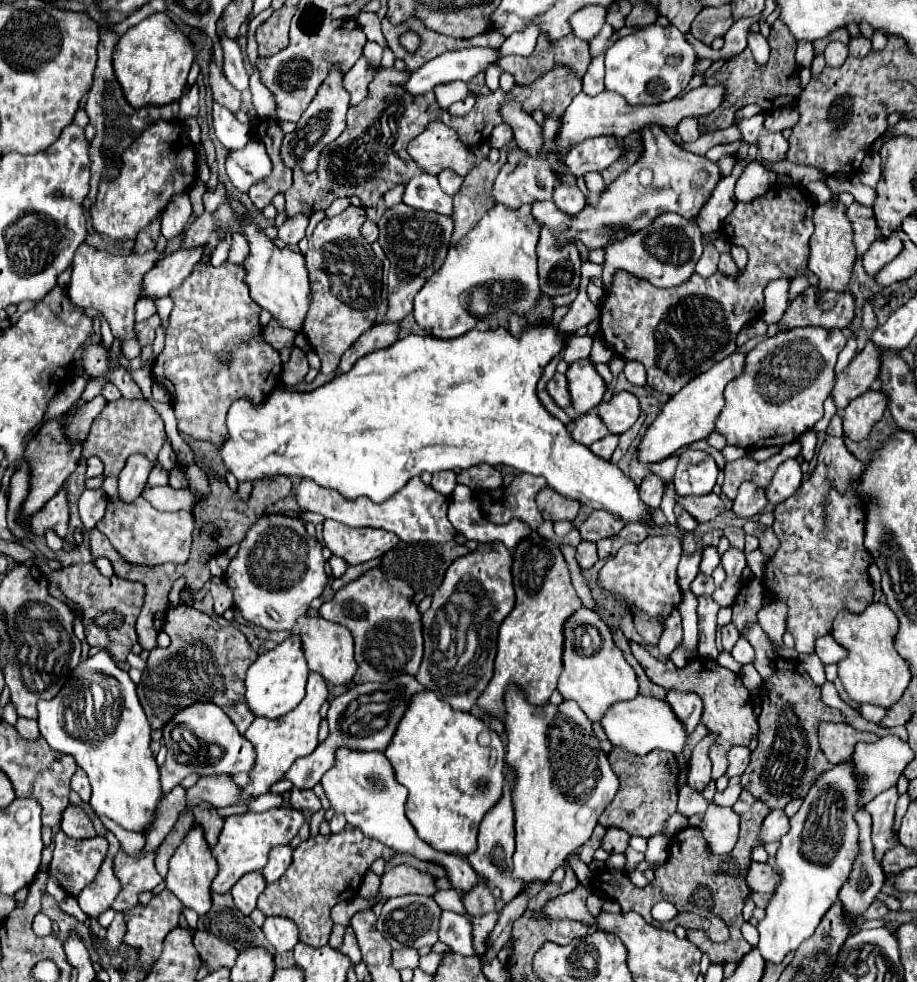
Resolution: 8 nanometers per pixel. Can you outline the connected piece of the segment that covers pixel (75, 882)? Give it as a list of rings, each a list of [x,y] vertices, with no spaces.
[[[62,831],[54,837],[54,851],[50,861],[50,873],[58,879],[62,889],[76,897],[100,871],[108,853],[108,841],[104,837],[92,839],[68,839]]]

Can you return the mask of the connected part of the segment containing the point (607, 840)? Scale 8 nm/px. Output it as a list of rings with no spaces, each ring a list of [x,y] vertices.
[[[612,827],[606,831],[602,839],[602,849],[608,853],[624,853],[628,847],[628,841],[630,841],[630,835],[624,829]]]

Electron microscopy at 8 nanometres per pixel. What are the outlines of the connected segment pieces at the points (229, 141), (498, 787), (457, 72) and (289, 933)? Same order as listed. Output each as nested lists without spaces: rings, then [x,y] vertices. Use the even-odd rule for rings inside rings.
[[[218,103],[212,105],[212,127],[214,135],[228,151],[236,151],[250,141],[250,125],[240,123],[234,113]]]
[[[422,691],[412,695],[408,703],[408,711],[402,715],[400,725],[392,737],[392,743],[386,747],[384,755],[388,757],[394,777],[400,785],[408,789],[406,799],[406,817],[416,829],[418,837],[428,845],[436,847],[436,851],[454,853],[454,855],[468,855],[476,849],[476,835],[478,825],[486,811],[490,811],[502,795],[504,787],[504,741],[492,731],[492,741],[486,747],[481,740],[491,739],[491,730],[486,721],[474,717],[472,713],[460,713],[442,703],[432,691]]]
[[[470,47],[460,51],[448,51],[428,61],[424,67],[412,73],[404,89],[412,95],[432,91],[440,83],[448,81],[470,81],[478,73],[486,71],[492,63],[498,63],[498,49],[492,47]]]
[[[280,917],[266,919],[262,931],[264,931],[266,939],[270,941],[270,945],[276,949],[276,953],[292,951],[296,947],[296,943],[300,941],[298,927],[290,919],[280,919]]]

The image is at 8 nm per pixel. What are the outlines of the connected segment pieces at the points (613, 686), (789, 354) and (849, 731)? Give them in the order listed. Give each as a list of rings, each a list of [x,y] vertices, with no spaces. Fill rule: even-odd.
[[[580,607],[564,623],[562,673],[560,673],[556,691],[562,695],[564,701],[568,701],[568,699],[576,701],[578,707],[586,713],[586,717],[590,721],[600,721],[600,715],[604,715],[604,711],[608,711],[608,707],[612,703],[628,701],[628,699],[634,699],[638,695],[638,681],[636,681],[634,669],[626,663],[626,659],[622,657],[622,651],[614,645],[612,635],[610,635],[606,623],[600,619],[600,615],[590,611],[590,609],[586,609],[586,607]],[[578,625],[592,625],[592,627],[598,629],[598,633],[602,637],[600,651],[596,651],[596,653],[592,653],[588,657],[584,657],[584,655],[574,651],[574,627],[578,627]]]
[[[804,327],[792,331],[780,331],[778,335],[764,339],[756,345],[744,363],[742,375],[732,379],[724,389],[724,409],[716,419],[716,431],[726,435],[728,445],[738,445],[746,449],[786,445],[796,441],[802,433],[810,431],[816,421],[824,417],[824,401],[834,387],[834,367],[838,353],[844,349],[846,337],[840,329],[822,329],[822,327]]]
[[[820,723],[818,729],[820,749],[832,765],[840,765],[852,757],[852,747],[860,741],[874,743],[878,735],[868,731],[856,731],[848,723]]]

